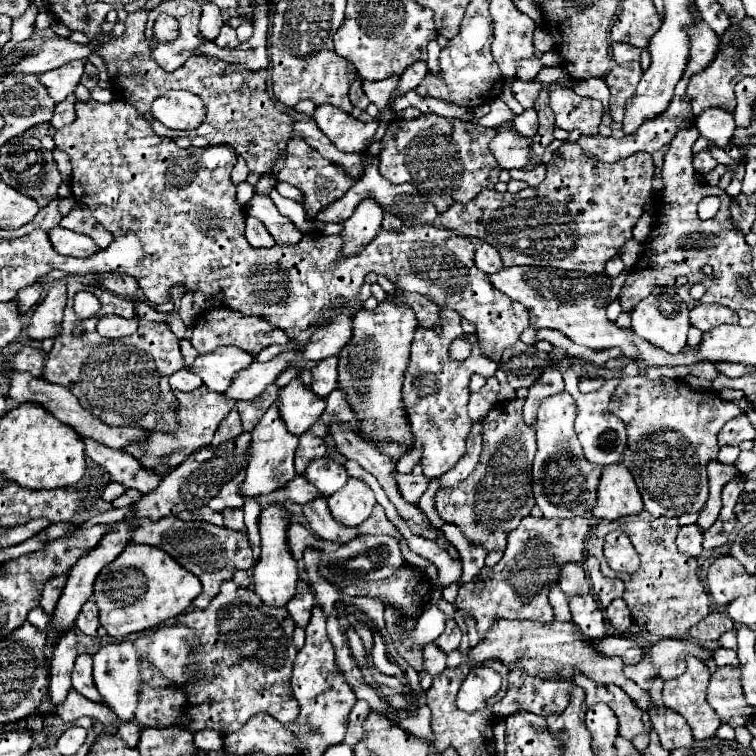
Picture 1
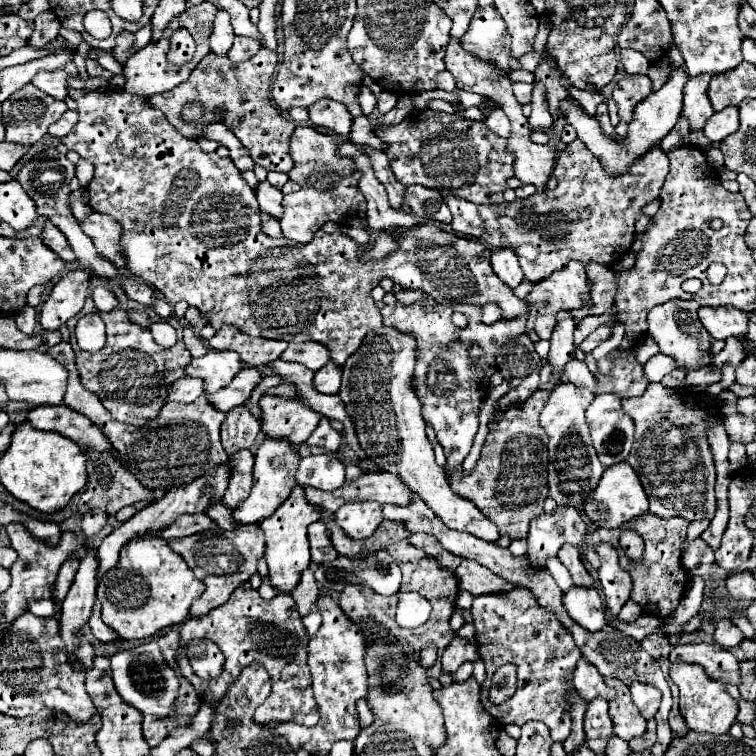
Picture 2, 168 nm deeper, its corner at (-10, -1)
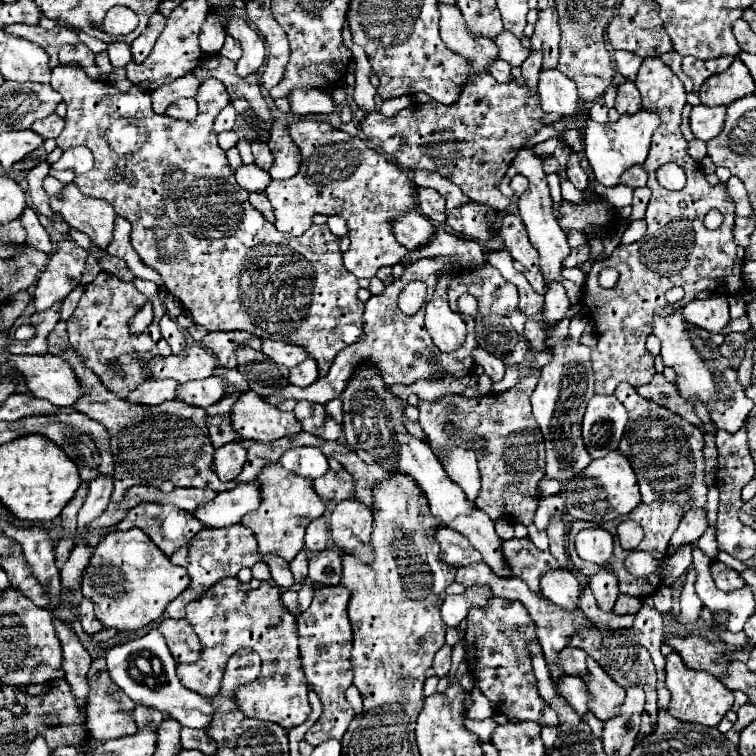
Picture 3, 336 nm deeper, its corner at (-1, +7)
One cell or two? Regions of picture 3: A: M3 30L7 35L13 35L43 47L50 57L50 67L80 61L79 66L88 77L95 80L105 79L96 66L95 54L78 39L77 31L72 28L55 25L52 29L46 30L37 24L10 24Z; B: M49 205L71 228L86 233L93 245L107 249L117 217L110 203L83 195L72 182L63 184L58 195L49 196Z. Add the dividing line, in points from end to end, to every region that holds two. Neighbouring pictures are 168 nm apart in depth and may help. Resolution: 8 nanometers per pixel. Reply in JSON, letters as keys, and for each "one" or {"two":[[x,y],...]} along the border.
{"A":"one","B":"one"}

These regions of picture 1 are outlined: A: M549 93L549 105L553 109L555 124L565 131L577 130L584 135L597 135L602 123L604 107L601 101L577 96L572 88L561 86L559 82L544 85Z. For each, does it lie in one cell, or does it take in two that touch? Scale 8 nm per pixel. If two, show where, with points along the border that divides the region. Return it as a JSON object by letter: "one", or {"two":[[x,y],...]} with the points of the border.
{"A":"one"}

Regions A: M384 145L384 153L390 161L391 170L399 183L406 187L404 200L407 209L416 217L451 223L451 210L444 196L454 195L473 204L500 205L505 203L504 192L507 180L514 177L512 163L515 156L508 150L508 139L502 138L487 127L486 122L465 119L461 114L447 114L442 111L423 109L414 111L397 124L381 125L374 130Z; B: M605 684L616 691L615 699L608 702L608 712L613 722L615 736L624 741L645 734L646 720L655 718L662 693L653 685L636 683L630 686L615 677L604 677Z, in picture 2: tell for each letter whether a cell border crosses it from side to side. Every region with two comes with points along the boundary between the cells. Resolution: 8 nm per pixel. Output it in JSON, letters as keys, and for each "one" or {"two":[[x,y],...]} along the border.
{"A":{"two":[[406,187],[410,184],[422,184],[434,188],[443,196]]},"B":{"two":[[630,686],[629,691],[632,702],[646,719]]}}

